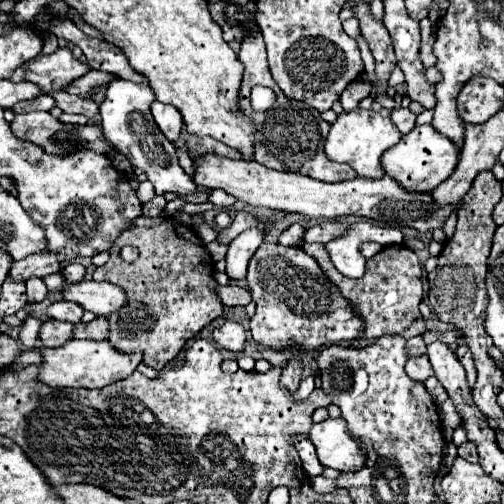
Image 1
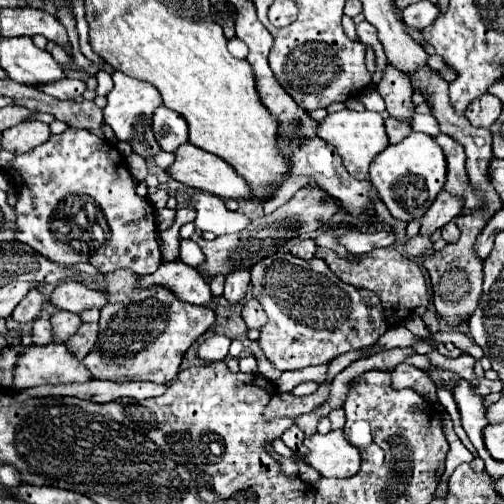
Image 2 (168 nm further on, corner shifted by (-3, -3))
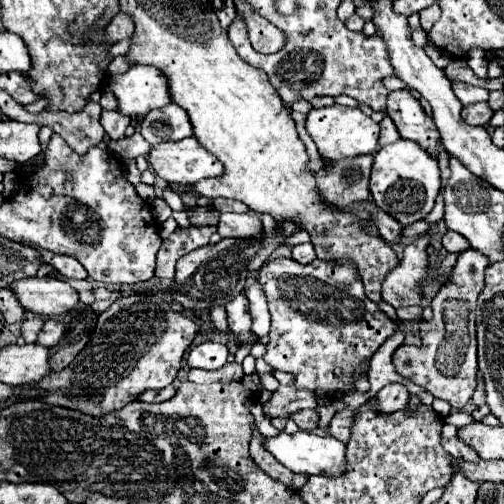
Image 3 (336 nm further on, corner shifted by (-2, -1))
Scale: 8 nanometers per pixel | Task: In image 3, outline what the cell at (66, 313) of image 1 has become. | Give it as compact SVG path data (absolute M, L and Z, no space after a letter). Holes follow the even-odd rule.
M46 319L36 343L44 345L44 347L52 347L52 345L56 345L60 341L62 335L64 335L64 323L56 321L56 319Z

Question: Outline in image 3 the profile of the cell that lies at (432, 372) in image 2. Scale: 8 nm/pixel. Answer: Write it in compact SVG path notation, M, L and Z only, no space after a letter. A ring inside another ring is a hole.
M472 247L460 253L452 277L432 299L432 321L422 321L420 325L422 345L400 345L392 355L392 363L402 377L424 387L434 397L448 401L454 409L462 409L476 387L476 299L484 287L484 269L488 263L490 261Z

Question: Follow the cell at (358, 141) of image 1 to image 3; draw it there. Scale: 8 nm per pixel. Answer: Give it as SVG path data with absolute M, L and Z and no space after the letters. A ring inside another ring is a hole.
M334 103L332 107L312 109L306 117L306 129L310 137L314 139L320 155L330 161L370 155L378 149L378 131L380 131L378 123L372 121L368 115L364 115L358 107L344 107L344 105Z

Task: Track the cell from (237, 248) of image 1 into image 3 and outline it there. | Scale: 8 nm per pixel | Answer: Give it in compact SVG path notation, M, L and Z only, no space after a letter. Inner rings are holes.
M240 293L234 299L230 299L226 303L226 311L228 311L228 327L240 341L240 349L236 351L236 363L242 363L242 359L250 353L250 347L246 347L246 345L256 341L256 337L250 329L250 313L248 313L246 295Z

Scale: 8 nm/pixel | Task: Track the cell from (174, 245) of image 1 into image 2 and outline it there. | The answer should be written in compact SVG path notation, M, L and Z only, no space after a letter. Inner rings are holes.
M115 271L113 275L105 275L105 287L109 289L109 295L107 295L105 307L101 309L99 337L97 337L95 349L83 359L83 365L91 371L93 379L99 379L99 381L115 381L115 383L153 381L157 385L167 385L179 373L181 359L185 351L191 347L191 343L195 343L213 325L215 313L209 307L179 301L165 287L139 289L137 281L139 277L133 275L133 271Z

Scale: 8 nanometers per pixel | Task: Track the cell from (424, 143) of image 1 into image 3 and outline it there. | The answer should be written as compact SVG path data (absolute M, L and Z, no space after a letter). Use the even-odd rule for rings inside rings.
M400 139L376 151L370 175L370 193L380 209L394 217L400 225L406 227L424 219L432 211L440 187L442 183L436 157L432 157L426 149L420 149L414 141Z

